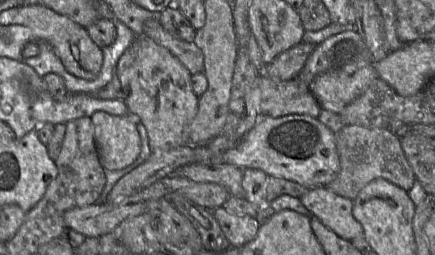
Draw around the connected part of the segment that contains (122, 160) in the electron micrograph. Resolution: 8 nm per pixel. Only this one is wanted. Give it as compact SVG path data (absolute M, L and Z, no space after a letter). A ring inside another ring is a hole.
M97 111L91 116L98 157L104 169L120 170L140 155L141 138L128 116Z

